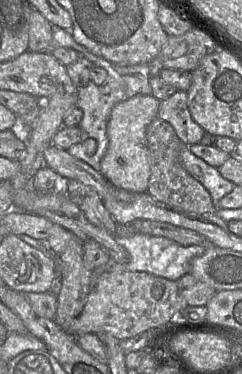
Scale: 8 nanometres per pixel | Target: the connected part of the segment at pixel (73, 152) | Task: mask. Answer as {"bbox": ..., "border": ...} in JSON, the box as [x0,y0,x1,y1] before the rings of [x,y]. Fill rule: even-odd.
{"bbox":[44,26,157,172],"border":[[[53,26],[52,41],[48,48],[48,52],[44,53],[52,54],[52,51],[58,47],[67,47],[74,49],[75,51],[79,52],[84,58],[91,61],[95,65],[95,67],[103,68],[108,74],[107,80],[104,85],[98,87],[95,83],[90,81],[87,85],[78,89],[76,107],[81,109],[83,112],[83,119],[78,126],[81,131],[81,139],[77,144],[71,146],[67,150],[71,156],[85,162],[94,170],[100,172],[100,163],[109,145],[109,139],[107,136],[107,124],[113,107],[118,103],[126,101],[137,95],[152,95],[150,79],[152,77],[157,77],[157,69],[156,67],[150,67],[149,64],[120,66],[118,64],[112,63],[102,57],[94,55],[84,46],[78,44],[74,40],[72,34],[66,32],[64,29],[58,26]],[[89,139],[94,139],[97,143],[97,150],[92,156],[89,156],[86,153],[86,141]]]}

